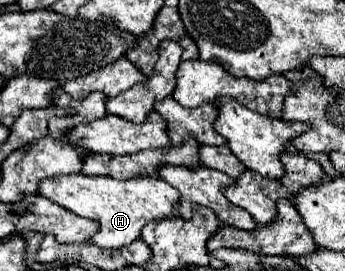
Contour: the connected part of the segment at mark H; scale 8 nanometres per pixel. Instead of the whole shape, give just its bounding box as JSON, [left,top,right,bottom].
[39,174,179,248]

